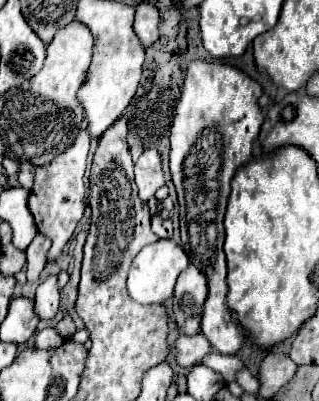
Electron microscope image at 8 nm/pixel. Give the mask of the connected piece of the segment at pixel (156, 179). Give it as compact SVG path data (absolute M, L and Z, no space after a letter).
M145 150L135 162L135 184L139 188L139 198L143 204L155 196L157 188L165 186L165 176L161 168L161 156L157 150Z

